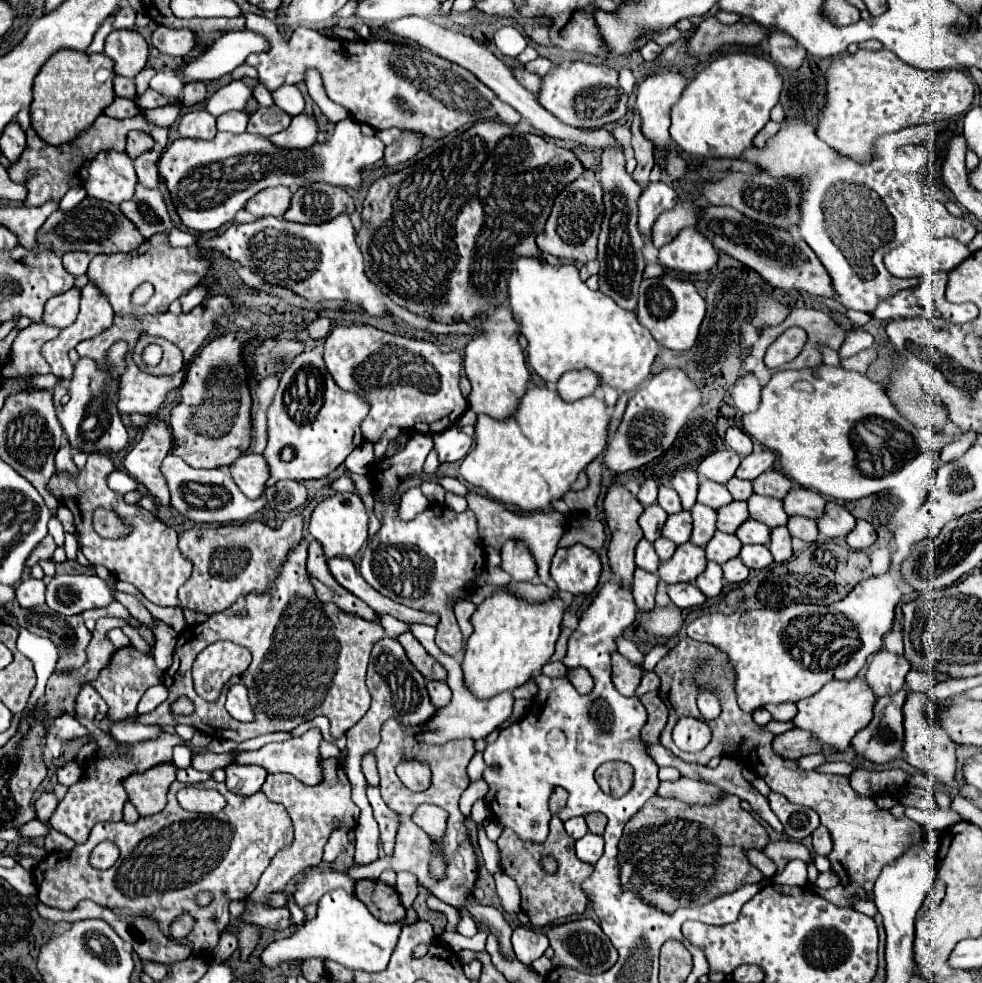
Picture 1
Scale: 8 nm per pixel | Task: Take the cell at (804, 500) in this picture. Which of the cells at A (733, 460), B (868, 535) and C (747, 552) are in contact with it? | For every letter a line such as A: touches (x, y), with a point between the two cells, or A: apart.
A: apart
B: apart
C: apart

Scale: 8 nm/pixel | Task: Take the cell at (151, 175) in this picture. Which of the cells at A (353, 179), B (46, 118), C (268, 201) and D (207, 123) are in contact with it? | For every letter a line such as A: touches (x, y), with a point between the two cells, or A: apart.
A: touches (157, 166)
B: apart
C: apart
D: apart

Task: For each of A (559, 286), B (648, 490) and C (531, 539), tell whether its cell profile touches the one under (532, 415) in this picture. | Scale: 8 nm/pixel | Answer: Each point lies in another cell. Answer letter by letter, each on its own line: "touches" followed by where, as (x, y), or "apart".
A: touches (576, 370)
B: apart
C: touches (505, 504)

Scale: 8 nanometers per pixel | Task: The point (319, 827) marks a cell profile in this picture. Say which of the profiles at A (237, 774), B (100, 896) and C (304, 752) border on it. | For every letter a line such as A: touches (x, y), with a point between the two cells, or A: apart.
A: touches (264, 781)
B: touches (278, 850)
C: touches (299, 779)

